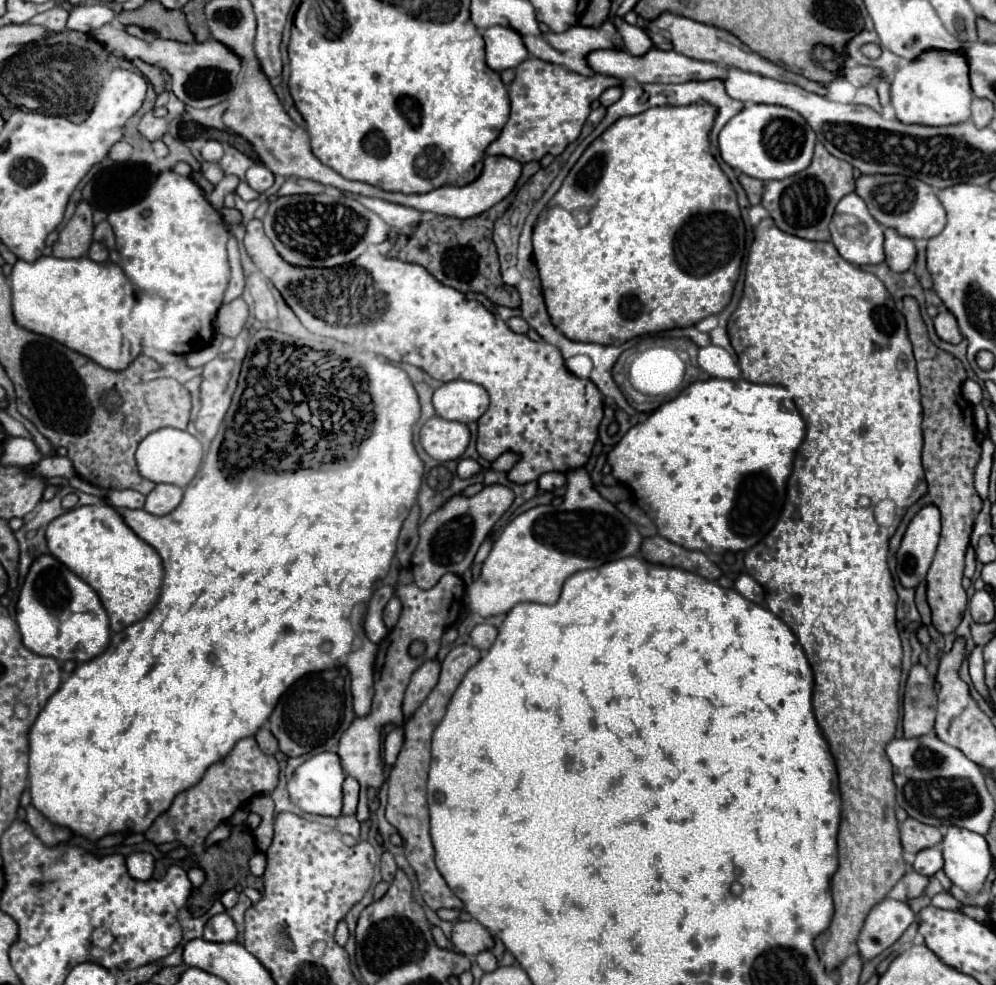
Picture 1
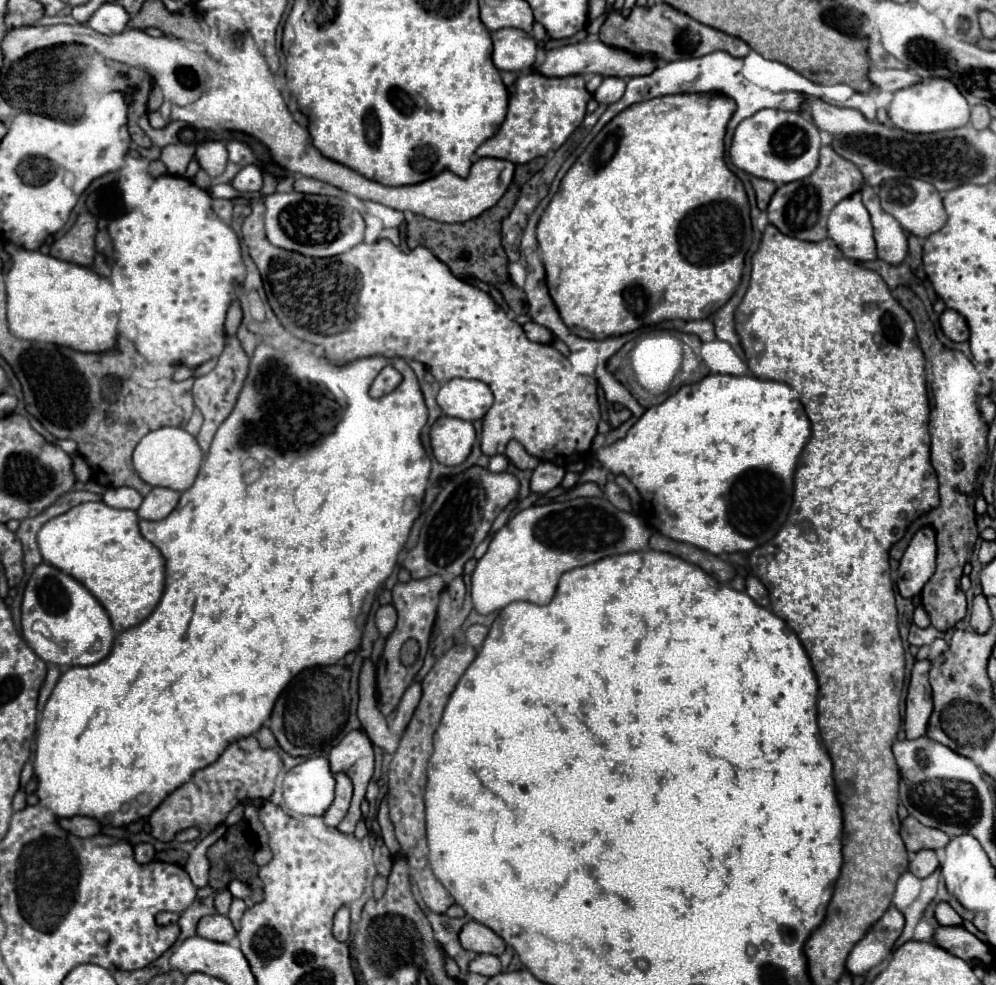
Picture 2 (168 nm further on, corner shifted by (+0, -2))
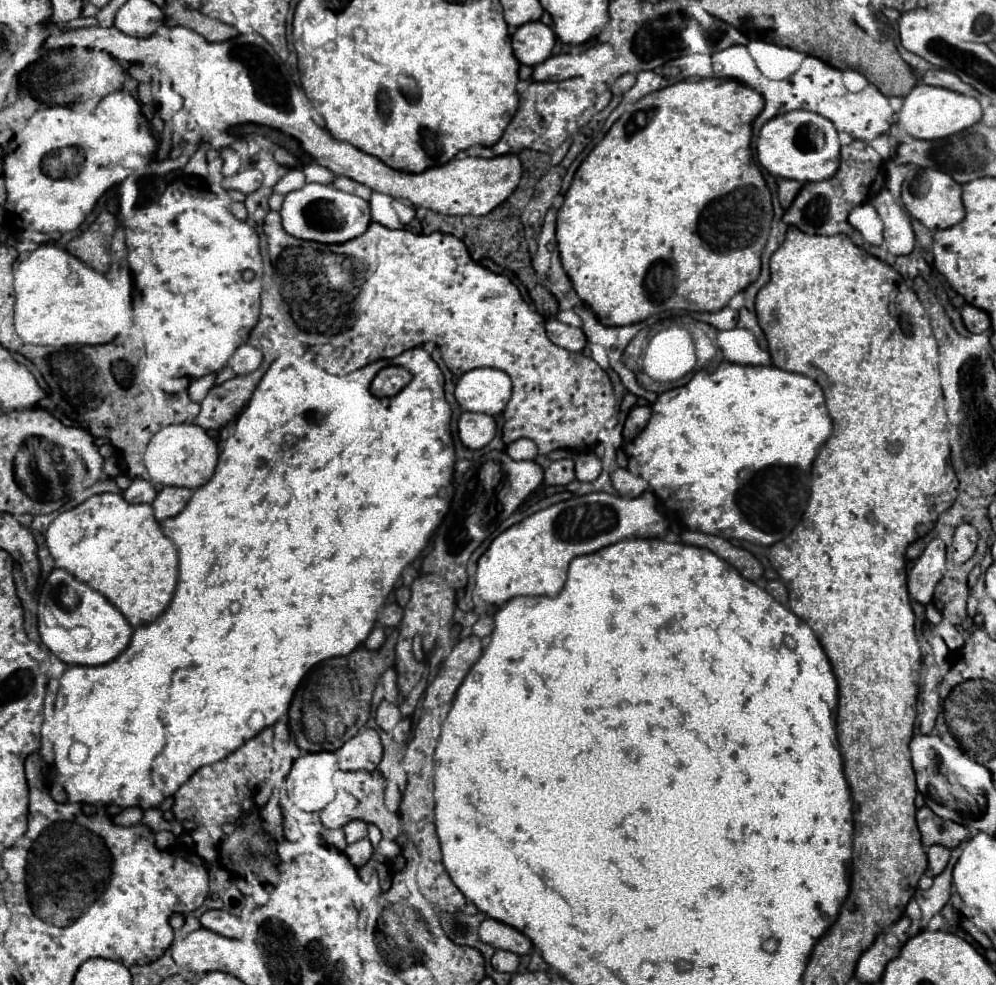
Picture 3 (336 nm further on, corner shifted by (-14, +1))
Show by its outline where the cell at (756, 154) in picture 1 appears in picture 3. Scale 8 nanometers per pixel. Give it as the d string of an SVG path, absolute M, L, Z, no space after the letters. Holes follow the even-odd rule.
M806 109L778 113L778 117L772 117L766 125L762 125L756 141L757 161L768 173L774 177L798 179L802 183L820 181L834 175L838 169L838 153L840 143L834 123Z

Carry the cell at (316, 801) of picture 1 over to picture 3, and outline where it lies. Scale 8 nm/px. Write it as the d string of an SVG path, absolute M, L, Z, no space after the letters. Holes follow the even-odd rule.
M308 753L300 757L288 775L288 795L302 811L322 811L336 793L332 775L336 753Z

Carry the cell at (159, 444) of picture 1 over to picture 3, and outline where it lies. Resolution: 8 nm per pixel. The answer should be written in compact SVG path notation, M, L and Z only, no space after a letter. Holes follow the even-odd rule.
M194 423L166 425L152 435L148 449L144 453L144 463L152 479L162 485L182 485L188 489L198 489L214 475L214 469L218 465L216 449L218 449L216 441Z

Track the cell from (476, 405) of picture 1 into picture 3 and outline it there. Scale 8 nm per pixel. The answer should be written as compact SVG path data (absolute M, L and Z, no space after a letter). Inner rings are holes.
M490 367L472 369L464 373L454 389L458 405L466 411L486 415L502 413L512 393L512 381L506 373Z

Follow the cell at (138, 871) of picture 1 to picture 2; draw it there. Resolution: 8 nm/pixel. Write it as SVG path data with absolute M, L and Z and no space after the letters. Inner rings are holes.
M148 842L138 844L138 846L134 848L134 852L136 852L136 862L140 862L140 864L148 864L148 862L152 862L152 860L154 860L154 854L156 854L154 846L148 844Z

